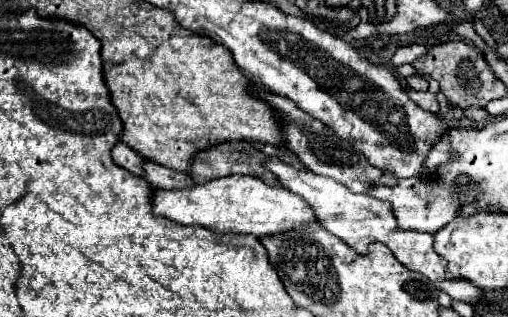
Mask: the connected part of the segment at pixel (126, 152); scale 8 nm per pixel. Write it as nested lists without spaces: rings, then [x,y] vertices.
[[[118,142],[114,148],[112,148],[112,160],[124,168],[124,170],[130,170],[132,174],[138,174],[138,176],[144,176],[144,170],[142,170],[142,162],[144,158],[140,154],[136,154],[130,146],[126,146],[124,142]]]

